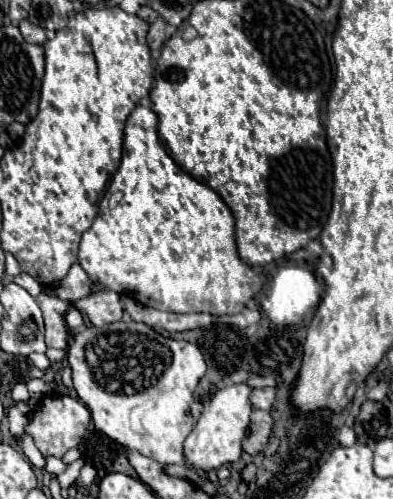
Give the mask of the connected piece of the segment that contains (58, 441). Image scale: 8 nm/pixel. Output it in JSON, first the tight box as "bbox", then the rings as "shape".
{"bbox":[25,395,91,459],"shape":[[[45,395],[41,399],[41,403],[37,405],[37,409],[31,413],[25,433],[33,439],[35,447],[43,453],[43,457],[53,455],[53,457],[61,459],[69,449],[79,445],[89,423],[91,423],[91,413],[87,411],[87,407],[81,401],[77,401],[69,395]]]}

